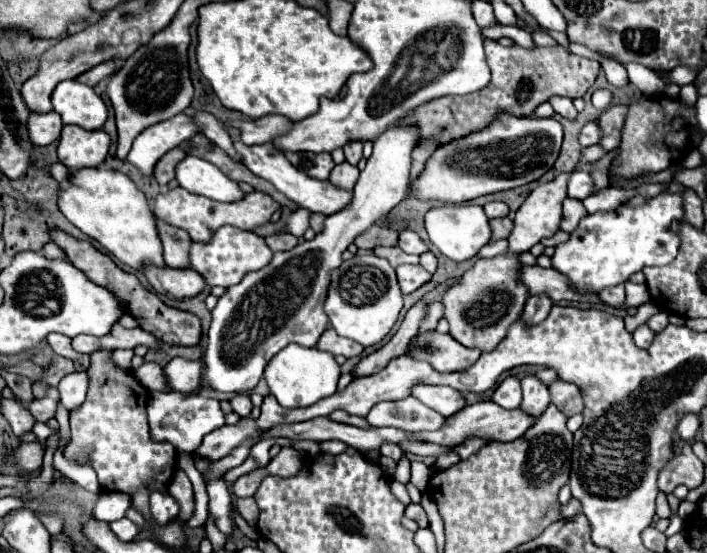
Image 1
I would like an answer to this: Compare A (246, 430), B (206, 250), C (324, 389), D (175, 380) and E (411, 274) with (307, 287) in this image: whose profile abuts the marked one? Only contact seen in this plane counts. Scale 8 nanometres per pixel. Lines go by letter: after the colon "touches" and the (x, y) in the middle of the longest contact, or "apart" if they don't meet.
A: apart
B: touches (248, 272)
C: touches (283, 349)
D: touches (201, 371)
E: apart

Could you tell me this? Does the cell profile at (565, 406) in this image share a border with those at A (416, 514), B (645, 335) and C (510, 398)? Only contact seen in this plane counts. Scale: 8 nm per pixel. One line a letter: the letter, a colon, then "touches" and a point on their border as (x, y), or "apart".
A: apart
B: apart
C: apart

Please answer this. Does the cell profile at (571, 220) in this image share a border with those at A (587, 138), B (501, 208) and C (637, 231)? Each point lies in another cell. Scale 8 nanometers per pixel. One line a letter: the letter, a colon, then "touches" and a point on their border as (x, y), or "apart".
A: apart
B: apart
C: touches (578, 223)

